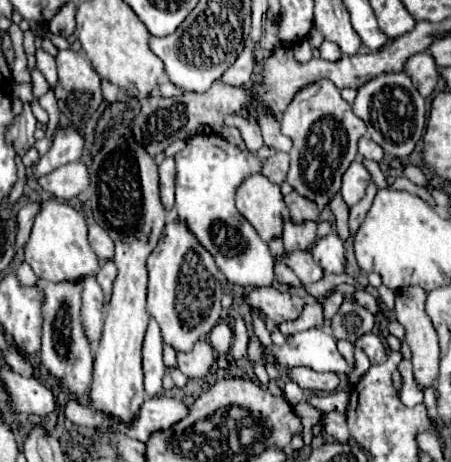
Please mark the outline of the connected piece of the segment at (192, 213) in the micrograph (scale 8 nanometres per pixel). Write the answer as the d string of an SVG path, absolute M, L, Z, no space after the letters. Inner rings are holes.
M194 135L186 141L186 147L176 153L176 209L178 219L196 235L198 243L214 257L216 267L224 277L240 287L268 287L274 283L274 257L270 255L268 245L258 237L254 227L246 223L234 205L234 195L238 185L244 181L246 171L262 171L262 159L248 149L238 149L228 143L222 135Z

